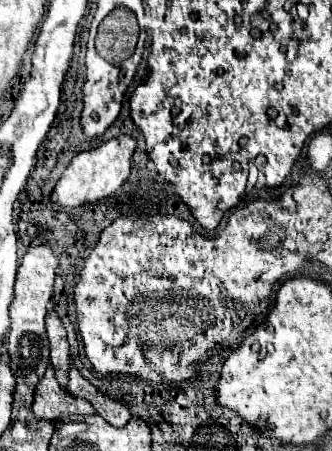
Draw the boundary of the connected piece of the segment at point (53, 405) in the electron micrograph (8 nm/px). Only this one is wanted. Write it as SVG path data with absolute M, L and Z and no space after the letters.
M48 366L42 382L36 386L32 412L36 420L50 422L64 422L72 414L96 414L90 402L82 402L82 398L70 398L70 394L60 388L52 366Z

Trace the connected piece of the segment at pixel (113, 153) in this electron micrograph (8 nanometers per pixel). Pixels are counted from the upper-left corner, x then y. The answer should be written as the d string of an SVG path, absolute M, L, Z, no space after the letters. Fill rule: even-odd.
M118 136L118 138L112 138L104 144L100 144L94 150L76 154L72 158L70 166L62 172L56 188L50 194L50 200L58 206L76 208L86 202L98 202L106 196L112 196L124 184L124 180L130 176L134 148L136 148L136 140L132 136Z

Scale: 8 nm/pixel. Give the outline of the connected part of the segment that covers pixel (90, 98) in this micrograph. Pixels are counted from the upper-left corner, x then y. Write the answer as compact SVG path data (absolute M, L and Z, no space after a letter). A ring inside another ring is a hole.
M90 28L90 40L86 44L88 46L86 48L86 70L84 70L84 84L82 84L82 104L84 104L84 108L80 112L82 132L88 138L96 138L96 136L104 134L104 130L118 118L118 114L122 110L124 92L130 86L130 82L132 82L132 78L136 74L136 68L140 64L140 58L142 58L142 44L138 44L136 52L128 60L114 66L114 64L102 60L102 56L96 52L94 36L96 36L96 30Z

